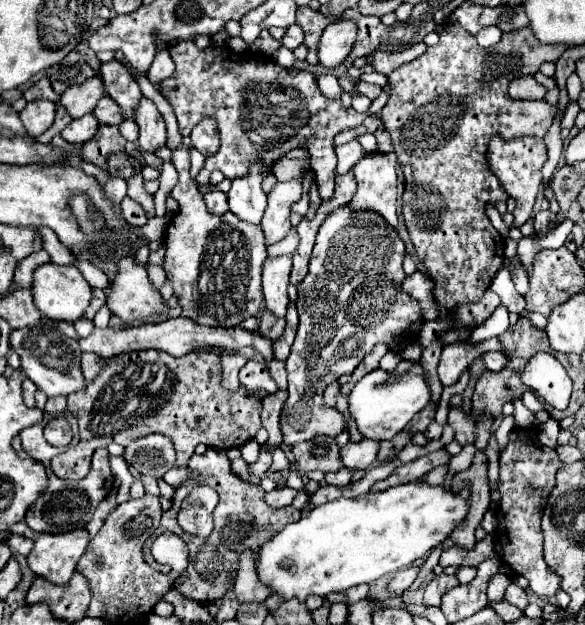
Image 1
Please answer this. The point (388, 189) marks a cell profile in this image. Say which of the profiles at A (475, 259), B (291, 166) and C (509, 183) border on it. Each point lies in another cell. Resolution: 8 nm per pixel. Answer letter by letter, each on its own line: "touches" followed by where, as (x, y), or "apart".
A: touches (396, 156)
B: apart
C: apart

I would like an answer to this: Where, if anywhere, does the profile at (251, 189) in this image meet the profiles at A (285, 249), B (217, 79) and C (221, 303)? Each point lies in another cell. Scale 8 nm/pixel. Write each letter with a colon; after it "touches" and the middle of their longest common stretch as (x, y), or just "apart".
A: apart
B: touches (249, 170)
C: touches (242, 219)

